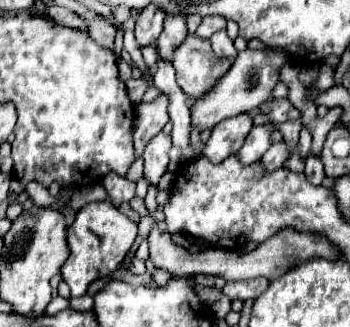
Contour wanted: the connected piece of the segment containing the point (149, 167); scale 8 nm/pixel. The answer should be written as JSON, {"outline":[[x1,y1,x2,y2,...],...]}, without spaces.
{"outline":[[164,132,148,142,142,158,144,158,144,178,148,180,150,186,158,186,160,178,164,176,170,148,172,148,172,140]]}

